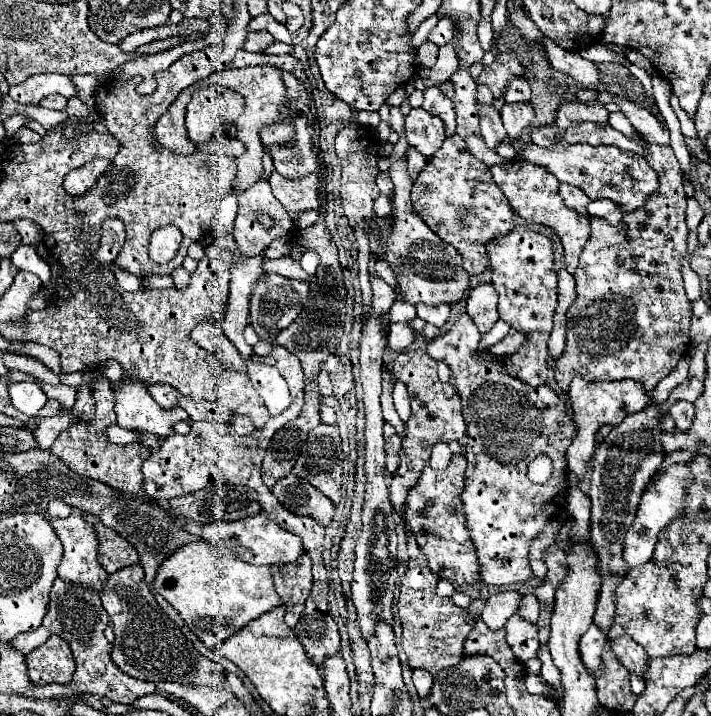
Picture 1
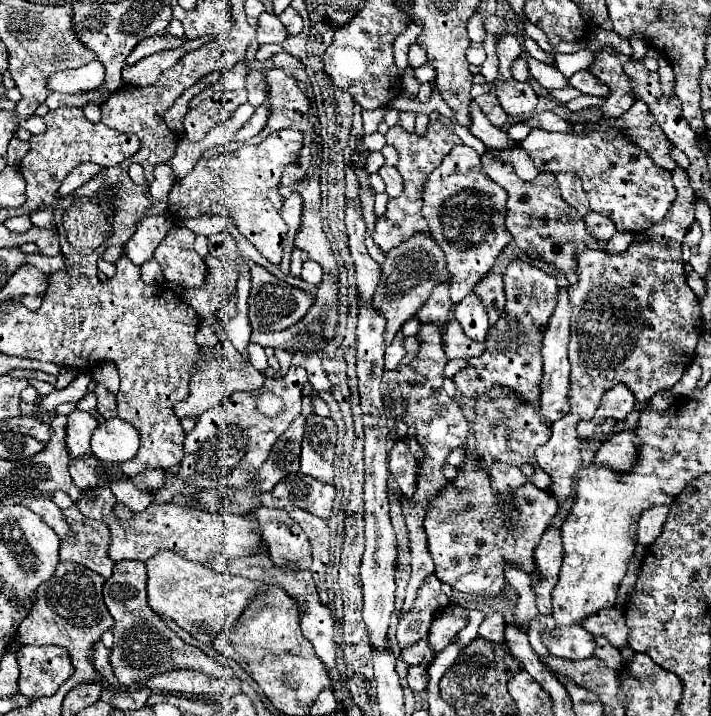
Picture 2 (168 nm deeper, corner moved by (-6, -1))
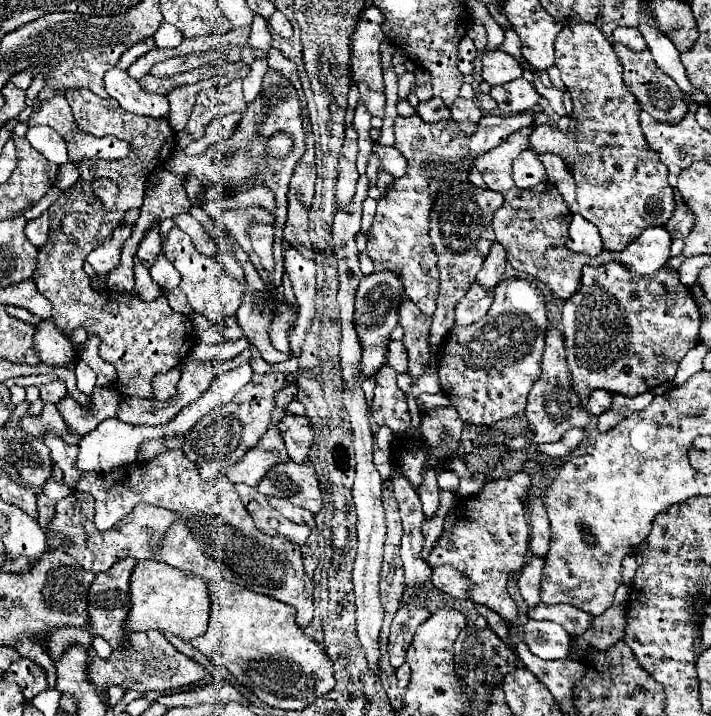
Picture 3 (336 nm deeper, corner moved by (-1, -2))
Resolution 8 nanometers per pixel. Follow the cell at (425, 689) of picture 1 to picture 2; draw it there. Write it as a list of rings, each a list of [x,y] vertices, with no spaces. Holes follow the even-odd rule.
[[[424,665],[408,667],[408,685],[416,693],[424,693],[424,687],[428,683],[428,669]]]

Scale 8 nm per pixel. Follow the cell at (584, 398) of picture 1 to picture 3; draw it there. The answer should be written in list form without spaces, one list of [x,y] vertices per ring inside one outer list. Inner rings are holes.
[[[595,390],[591,396],[589,396],[589,402],[587,402],[587,412],[593,414],[593,416],[601,416],[603,412],[607,412],[611,408],[611,402],[613,402],[613,394],[607,392],[607,390]]]

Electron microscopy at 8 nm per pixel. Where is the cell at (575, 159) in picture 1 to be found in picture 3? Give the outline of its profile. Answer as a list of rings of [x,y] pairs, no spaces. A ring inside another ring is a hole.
[[[571,24],[559,32],[555,40],[555,66],[561,70],[563,84],[571,90],[571,124],[567,132],[561,132],[553,126],[535,126],[529,134],[529,150],[535,154],[559,154],[575,178],[579,214],[599,228],[605,250],[623,250],[639,236],[639,232],[651,226],[665,226],[665,222],[671,218],[675,200],[673,188],[667,184],[667,168],[645,142],[645,136],[639,128],[641,108],[635,96],[623,84],[623,66],[617,60],[611,42],[595,24]]]

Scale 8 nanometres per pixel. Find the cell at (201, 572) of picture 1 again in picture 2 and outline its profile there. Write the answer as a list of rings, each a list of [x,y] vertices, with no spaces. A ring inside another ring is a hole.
[[[158,551],[146,561],[148,569],[148,605],[160,617],[172,619],[178,627],[188,631],[198,643],[210,645],[212,639],[236,623],[240,611],[266,585],[238,575],[216,573],[196,561],[182,559],[174,551]]]

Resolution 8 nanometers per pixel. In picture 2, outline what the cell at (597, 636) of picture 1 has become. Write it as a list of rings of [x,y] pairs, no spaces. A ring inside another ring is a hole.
[[[570,625],[570,627],[554,627],[548,635],[548,631],[542,635],[542,643],[554,657],[564,659],[586,659],[592,657],[594,637],[584,631],[582,625]]]

